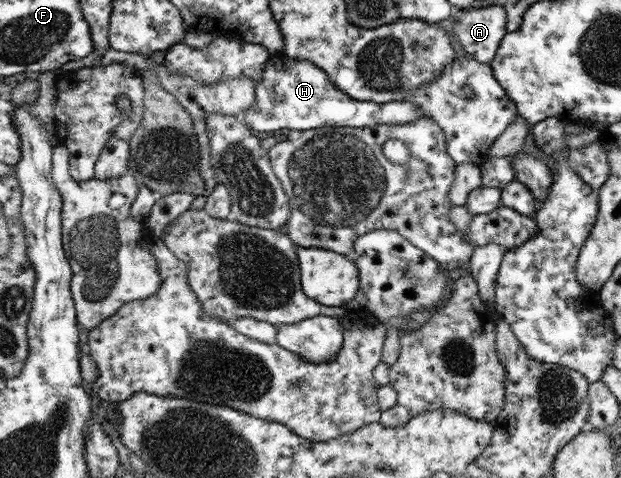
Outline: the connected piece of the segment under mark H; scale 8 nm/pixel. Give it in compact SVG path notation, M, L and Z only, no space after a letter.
M283 50L279 52L273 52L271 54L271 58L268 60L268 63L265 64L263 74L260 76L257 82L255 82L255 99L254 103L252 104L252 107L249 108L247 111L241 112L241 120L245 125L248 126L248 128L252 128L253 130L257 130L257 132L273 132L274 130L281 130L281 128L287 128L287 130L299 130L299 131L308 131L309 129L313 128L323 128L323 127L353 127L353 128L363 128L363 127L373 127L374 124L407 124L409 122L415 122L416 120L421 119L422 117L427 117L427 116L422 116L422 110L416 105L413 104L409 100L403 100L403 101L391 101L388 103L383 103L383 104L377 104L371 101L361 101L361 100L353 100L352 97L347 96L344 92L341 92L340 89L337 89L335 85L332 83L331 80L328 79L328 75L325 74L324 70L321 70L317 68L317 66L313 65L313 62L309 61L295 61L293 59L289 59L288 57L285 57L285 53Z

